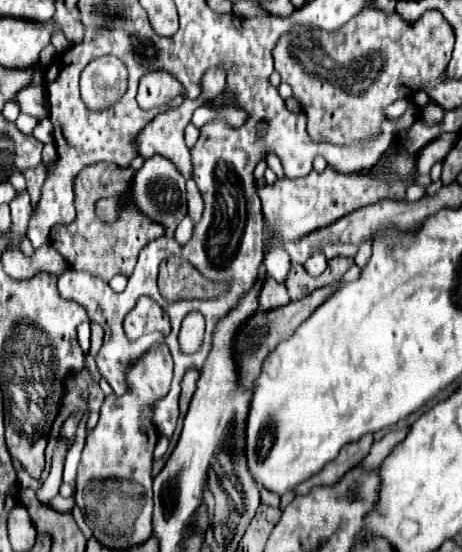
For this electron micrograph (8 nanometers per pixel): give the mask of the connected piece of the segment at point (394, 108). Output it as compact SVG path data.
M402 97L402 99L394 101L394 103L388 107L386 117L388 117L388 119L398 119L398 117L402 117L402 113L408 111L408 107L410 107L410 99L408 99L408 97Z

